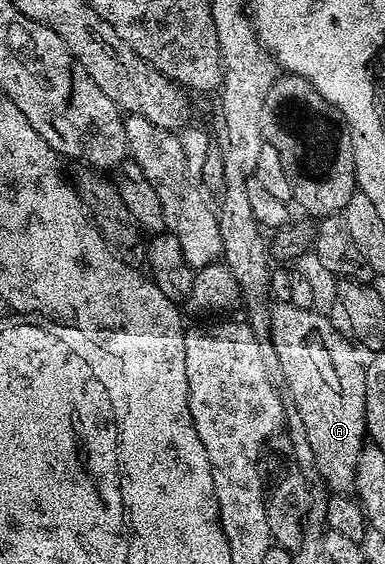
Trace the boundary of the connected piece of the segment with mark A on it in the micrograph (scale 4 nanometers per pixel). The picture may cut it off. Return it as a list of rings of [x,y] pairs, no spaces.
[[[277,303],[269,315],[269,341],[277,357],[276,368],[281,369],[281,377],[289,388],[288,400],[303,421],[318,475],[333,493],[349,493],[355,483],[359,455],[367,444],[362,354],[344,332],[341,334],[328,321],[326,314],[314,308]]]

